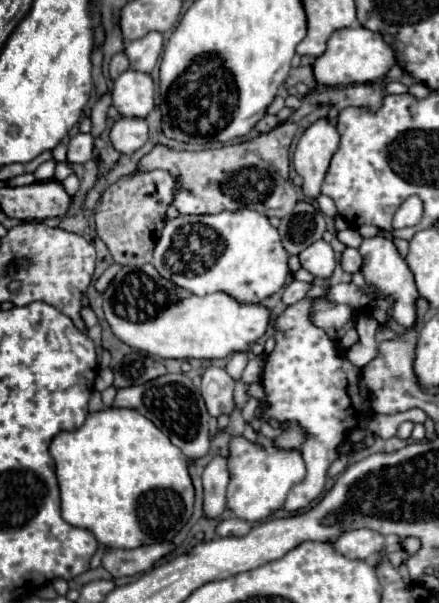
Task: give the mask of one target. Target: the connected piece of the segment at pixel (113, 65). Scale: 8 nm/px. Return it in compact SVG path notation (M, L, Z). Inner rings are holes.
M118 52L114 58L112 58L112 62L110 62L110 76L112 76L112 80L116 80L124 70L128 70L130 68L130 62L128 62L128 58L126 58L126 54L124 52Z

